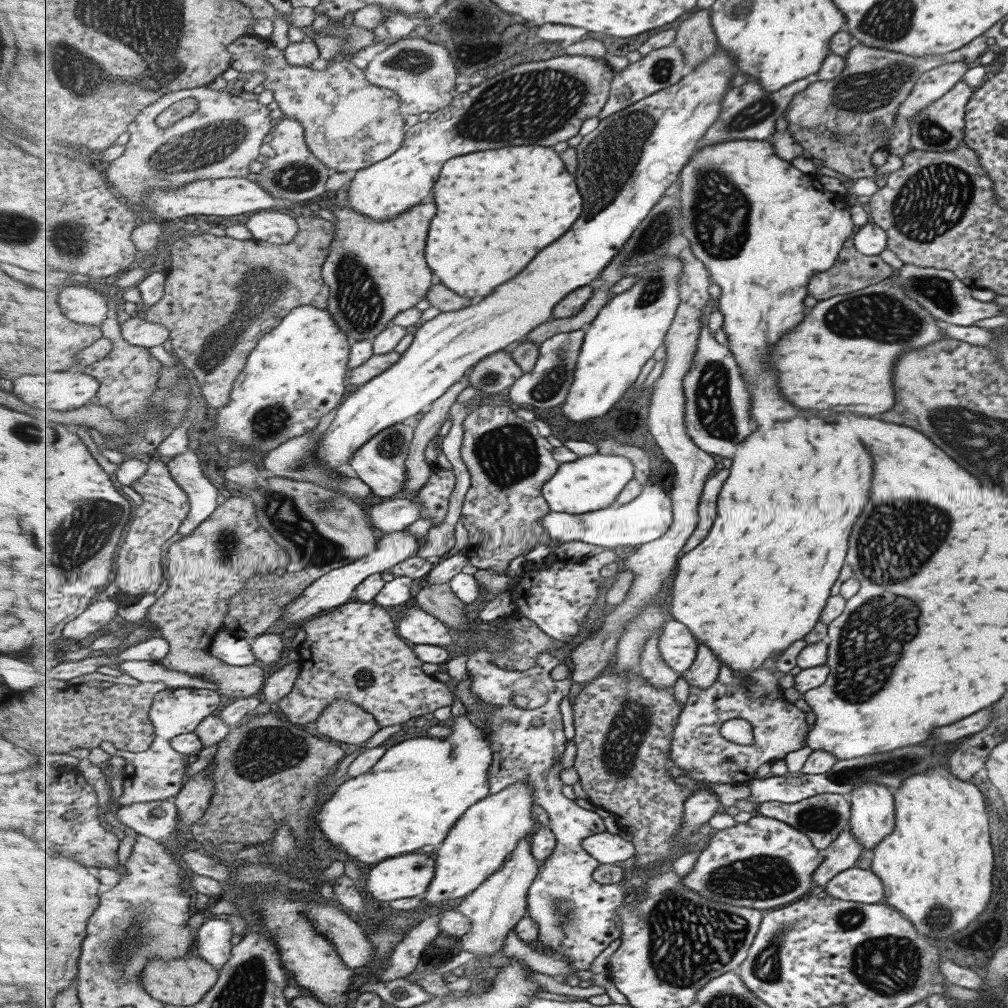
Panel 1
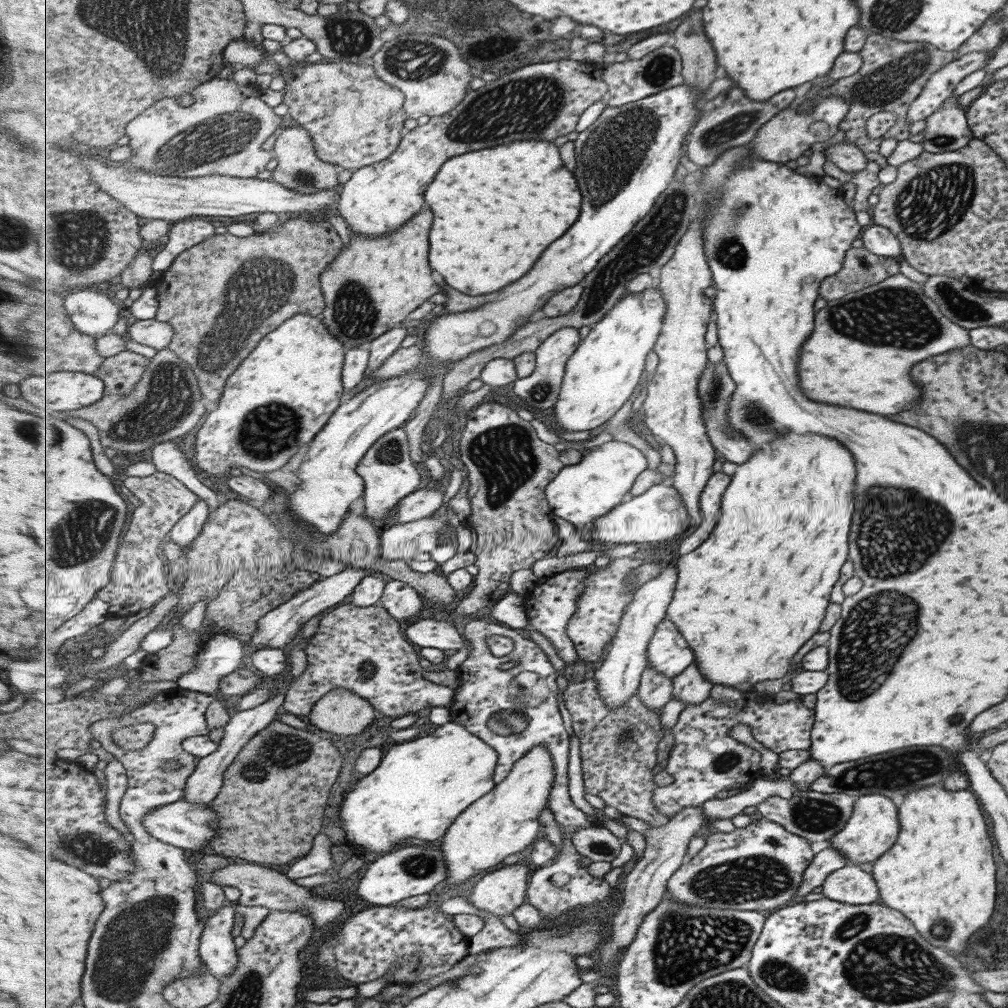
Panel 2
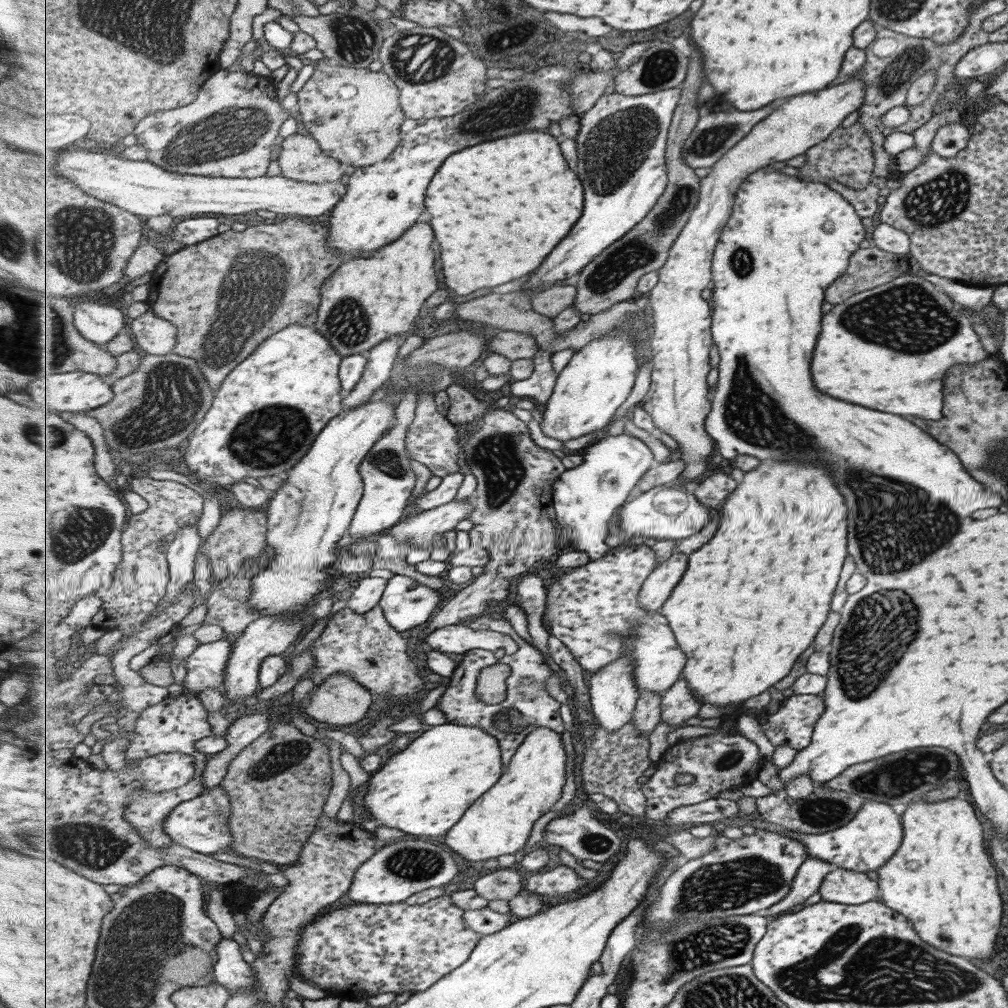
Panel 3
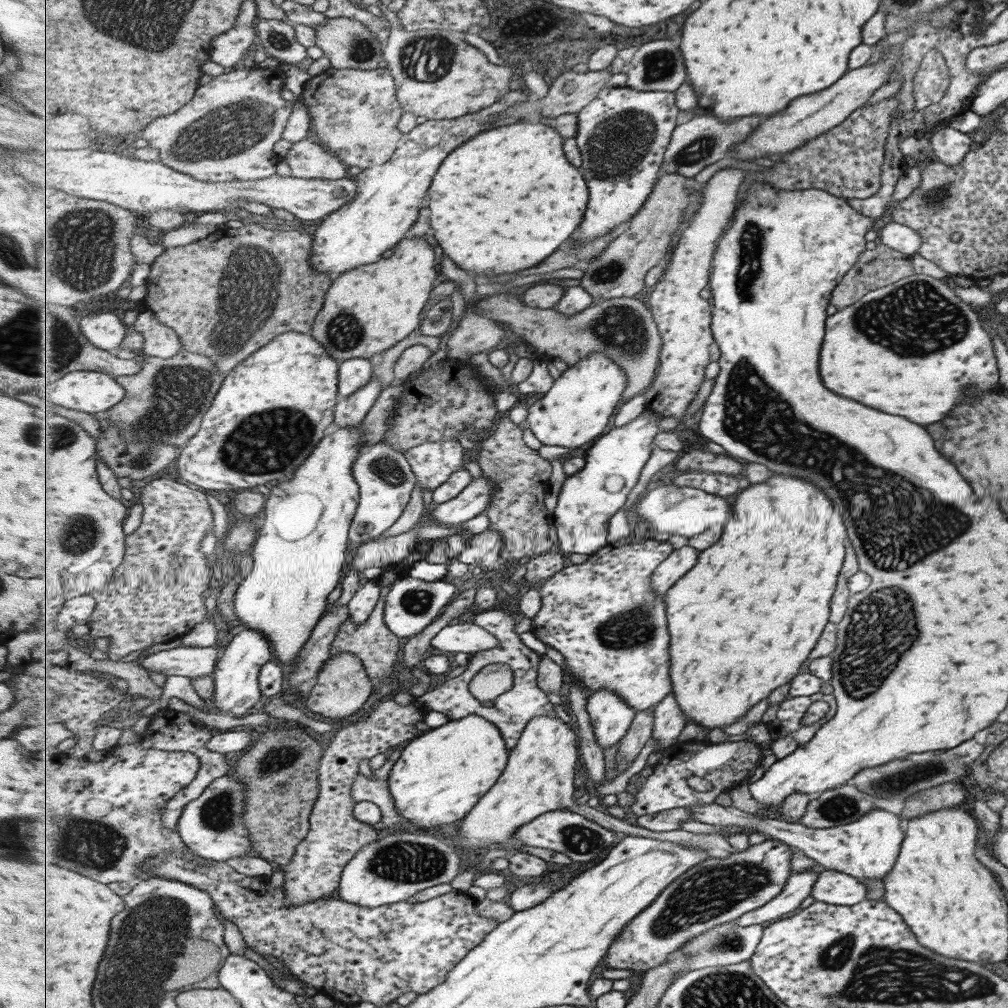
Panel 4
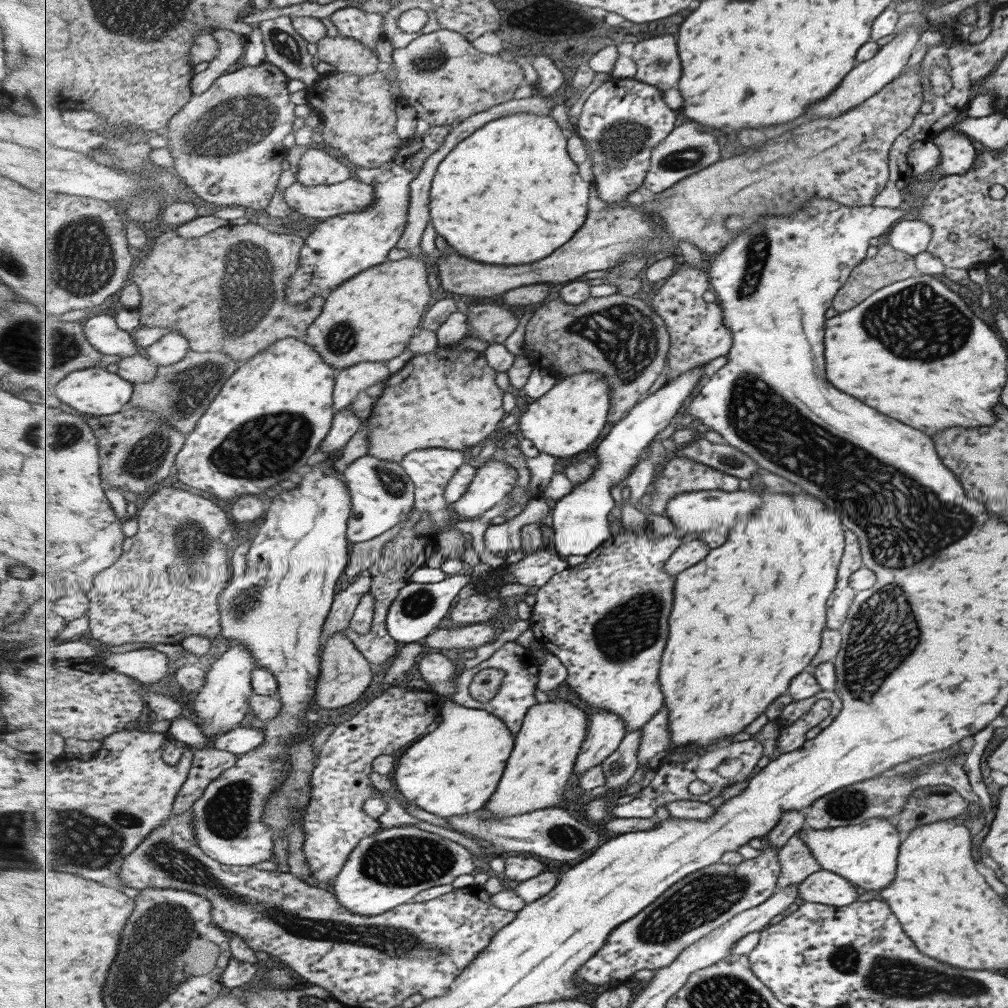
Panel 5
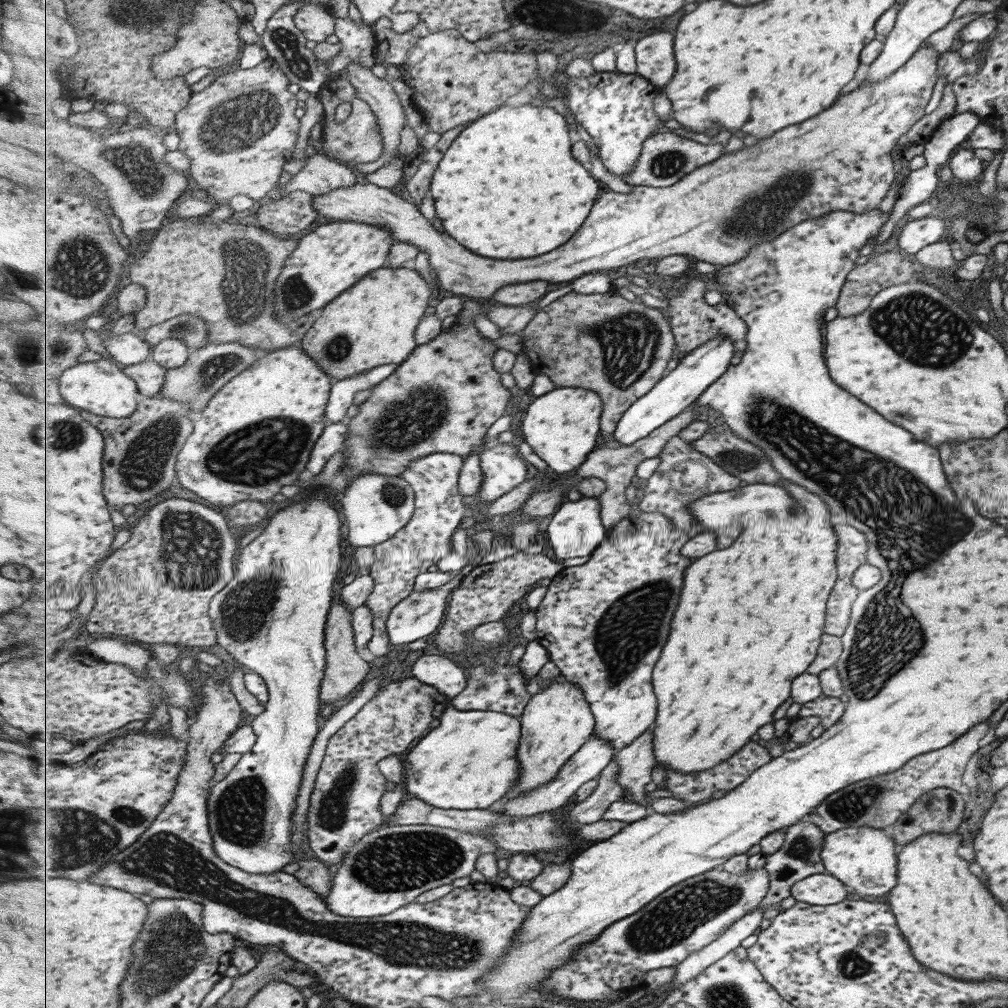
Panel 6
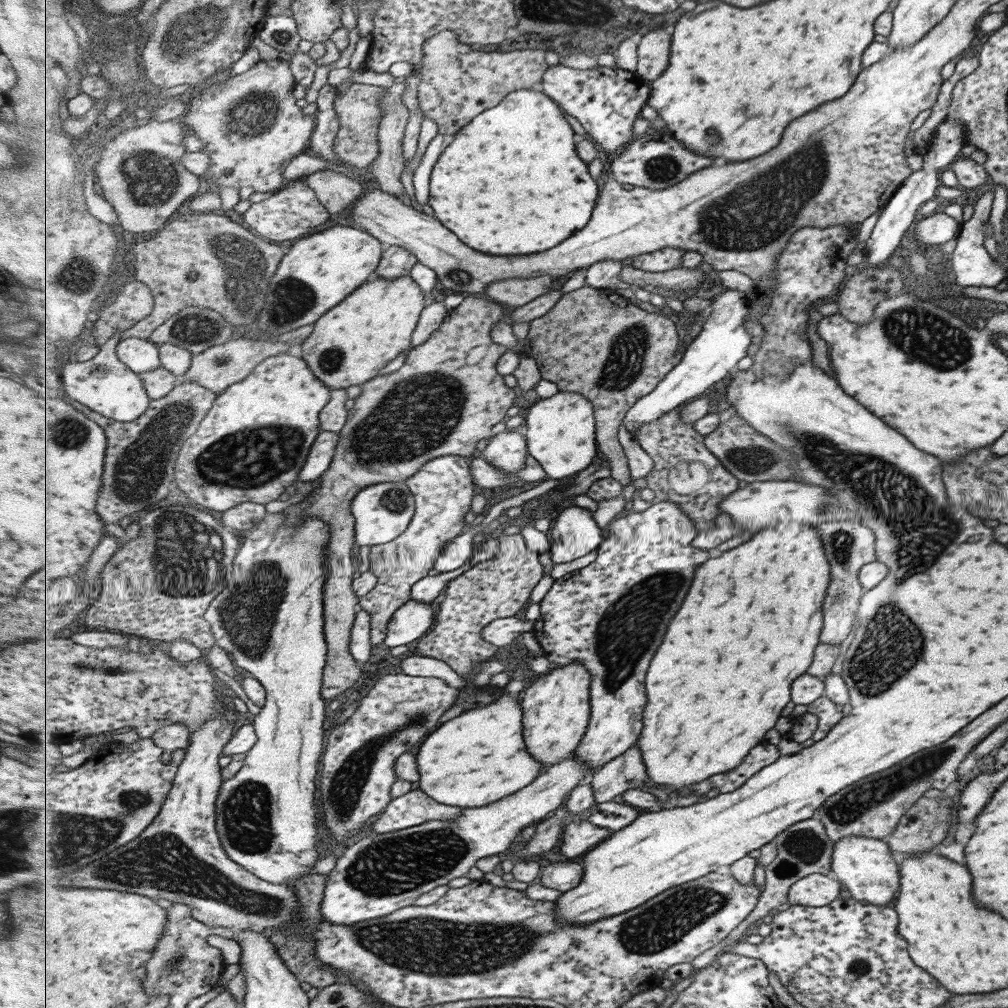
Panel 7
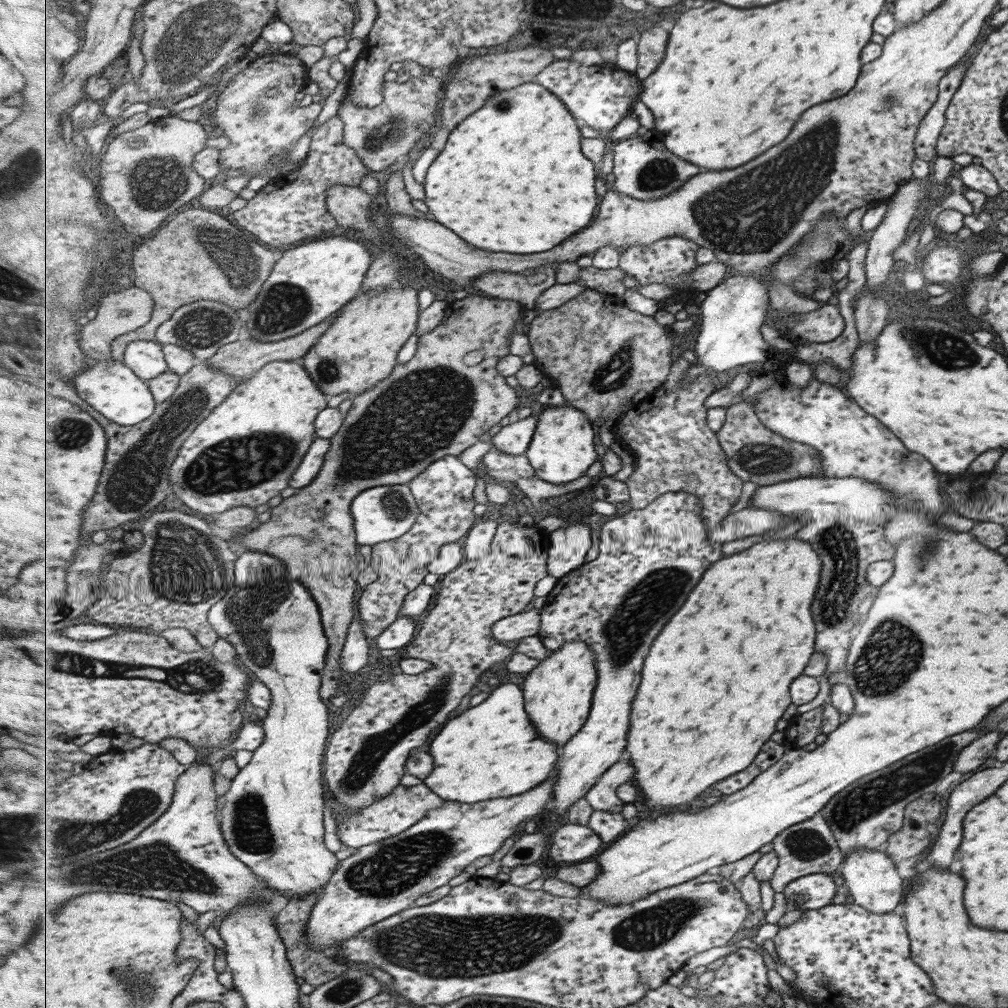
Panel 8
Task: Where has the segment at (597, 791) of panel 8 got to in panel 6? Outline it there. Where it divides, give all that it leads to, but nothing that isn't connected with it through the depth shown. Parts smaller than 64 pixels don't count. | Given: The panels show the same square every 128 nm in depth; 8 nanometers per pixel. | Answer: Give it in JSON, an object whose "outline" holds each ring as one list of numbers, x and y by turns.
{"outline":[[653,727,614,756,620,769,616,782,632,795,631,802,645,808,650,807,645,797,645,786,651,784,651,772,657,764,652,732]]}

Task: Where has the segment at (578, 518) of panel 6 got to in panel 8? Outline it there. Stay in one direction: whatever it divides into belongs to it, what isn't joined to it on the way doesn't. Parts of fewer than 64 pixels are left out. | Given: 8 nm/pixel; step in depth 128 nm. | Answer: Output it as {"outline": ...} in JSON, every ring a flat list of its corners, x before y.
{"outline":[[571,523,550,533,551,564,547,564,549,574,563,578,585,565,585,556,593,546,590,525]]}

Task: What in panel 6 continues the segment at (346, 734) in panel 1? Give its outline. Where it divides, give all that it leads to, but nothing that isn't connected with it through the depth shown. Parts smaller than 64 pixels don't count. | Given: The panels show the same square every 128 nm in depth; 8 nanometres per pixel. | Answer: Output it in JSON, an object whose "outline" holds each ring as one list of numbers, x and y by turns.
{"outline":[[339,583,339,593,335,595,335,605,331,607,331,612,328,616,328,623,326,628,326,674,323,680,323,702,330,704,335,700,341,700,345,696,355,694,360,688,361,682,365,680,365,676,371,672,369,662,366,662,357,654,356,634,353,632,353,612,351,607,345,605,345,601,341,599,341,590,346,585]]}

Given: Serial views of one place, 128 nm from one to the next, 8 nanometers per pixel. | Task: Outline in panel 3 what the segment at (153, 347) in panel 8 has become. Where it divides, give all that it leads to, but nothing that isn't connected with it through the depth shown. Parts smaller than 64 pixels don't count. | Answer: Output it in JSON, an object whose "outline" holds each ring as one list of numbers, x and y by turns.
{"outline":[[92,300,74,301,75,325,79,333,99,345,106,346,118,335,128,330,127,317,119,308]]}

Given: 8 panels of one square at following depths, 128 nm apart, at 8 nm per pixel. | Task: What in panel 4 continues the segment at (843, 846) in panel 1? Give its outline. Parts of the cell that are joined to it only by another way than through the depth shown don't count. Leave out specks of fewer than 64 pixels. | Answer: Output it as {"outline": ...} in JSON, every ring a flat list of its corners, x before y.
{"outline":[[816,864,809,871,793,873,778,897,757,910,745,913,735,921,739,926,751,926,753,924,767,925,781,920,785,914,791,914,793,910,801,906,803,899,811,893,811,885,815,883,815,877,822,870,821,866]]}

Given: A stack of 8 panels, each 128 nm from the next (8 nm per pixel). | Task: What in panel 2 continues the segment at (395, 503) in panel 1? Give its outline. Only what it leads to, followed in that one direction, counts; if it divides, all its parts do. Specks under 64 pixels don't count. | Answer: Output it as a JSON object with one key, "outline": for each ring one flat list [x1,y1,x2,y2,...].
{"outline":[[436,485,418,489,399,502,395,508,395,523,425,519,437,512,445,502,445,487]]}

